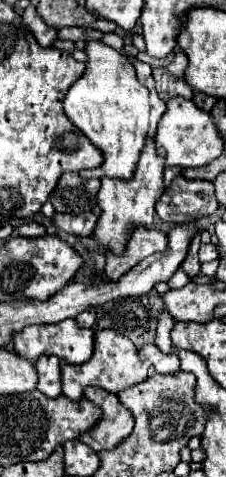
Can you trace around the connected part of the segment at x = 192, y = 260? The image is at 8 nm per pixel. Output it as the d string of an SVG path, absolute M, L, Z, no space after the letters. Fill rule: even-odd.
M196 236L190 244L190 250L188 250L188 256L186 260L182 262L182 270L188 274L188 276L198 276L200 274L200 262L198 262L198 246L200 246L200 236Z

